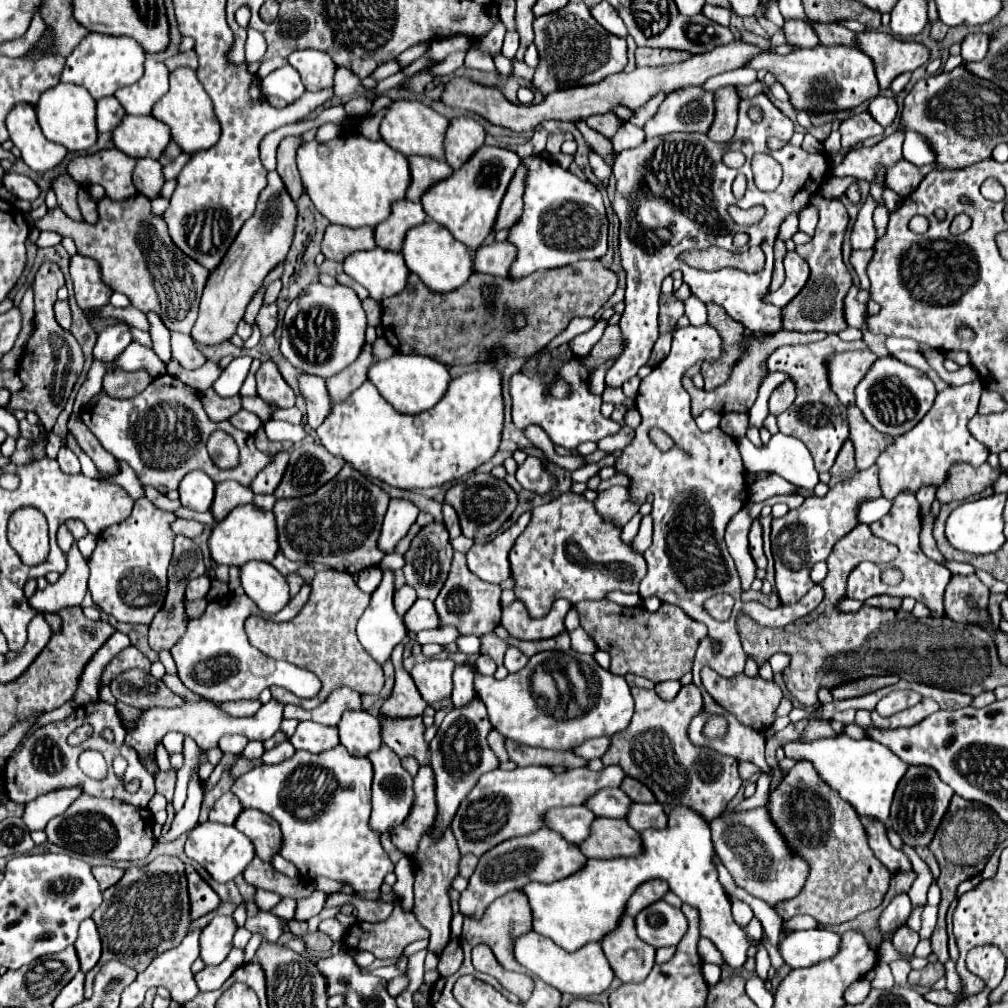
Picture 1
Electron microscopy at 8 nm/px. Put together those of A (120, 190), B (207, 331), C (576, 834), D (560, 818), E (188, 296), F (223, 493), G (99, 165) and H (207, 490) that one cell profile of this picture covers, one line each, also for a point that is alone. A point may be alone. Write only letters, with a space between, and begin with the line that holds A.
A G
B
C D
E
F
H

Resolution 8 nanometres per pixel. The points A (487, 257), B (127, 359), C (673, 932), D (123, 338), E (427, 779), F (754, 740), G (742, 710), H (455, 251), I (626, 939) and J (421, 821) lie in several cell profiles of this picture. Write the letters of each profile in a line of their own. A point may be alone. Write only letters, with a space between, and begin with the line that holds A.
A
B
C
D
E J
F
G
H
I

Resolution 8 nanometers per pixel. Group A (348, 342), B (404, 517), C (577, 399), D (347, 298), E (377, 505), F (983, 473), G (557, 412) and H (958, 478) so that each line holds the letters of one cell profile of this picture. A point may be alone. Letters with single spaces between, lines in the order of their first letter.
A D
B
C G
E
F H

